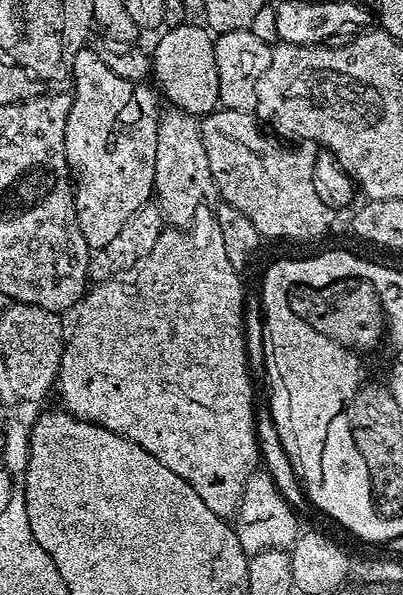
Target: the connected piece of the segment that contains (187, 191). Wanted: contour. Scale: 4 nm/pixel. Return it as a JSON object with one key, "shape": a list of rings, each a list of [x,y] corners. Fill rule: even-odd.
{"shape":[[[171,108],[170,113],[163,112],[158,122],[156,139],[156,171],[154,172],[153,200],[162,213],[162,220],[167,226],[183,230],[194,224],[194,217],[199,209],[207,204],[206,196],[215,192],[212,171],[208,167],[208,155],[204,151],[202,130],[197,116]]]}

